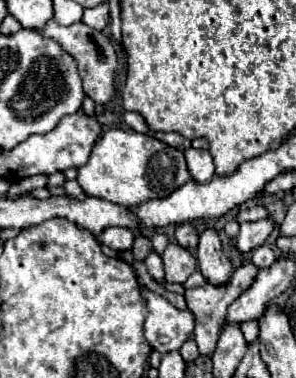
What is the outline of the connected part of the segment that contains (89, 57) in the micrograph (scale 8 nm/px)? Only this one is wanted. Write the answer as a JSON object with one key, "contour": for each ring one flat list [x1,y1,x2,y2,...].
{"contour":[[53,19,47,21,47,25,43,27,43,37,57,41,61,45,61,49,77,61,77,69,79,69,79,75,83,81,85,95,91,97,99,105,107,105,115,91,113,81,115,81,115,69,117,69,117,57,115,57,111,39,105,33,87,27,85,23,73,23,69,27,63,27,63,25,55,23]]}

